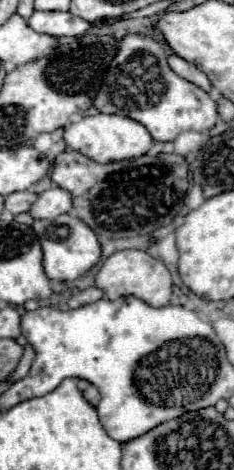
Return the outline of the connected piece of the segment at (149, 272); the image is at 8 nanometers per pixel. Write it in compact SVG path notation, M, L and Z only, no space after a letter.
M126 249L126 251L116 251L112 257L104 261L100 273L96 275L96 287L102 289L108 299L134 295L152 307L162 307L170 303L174 283L172 283L170 271L162 261L150 257L146 251L140 251L140 249Z

